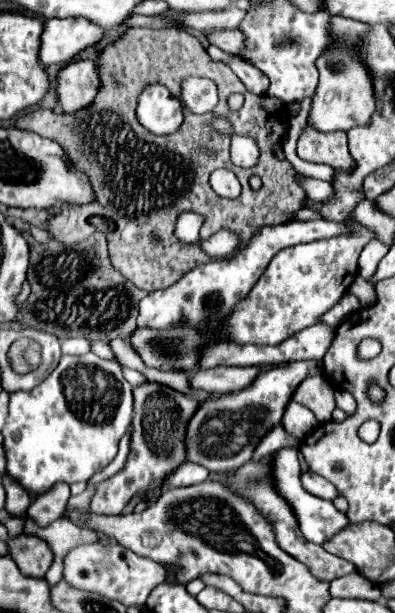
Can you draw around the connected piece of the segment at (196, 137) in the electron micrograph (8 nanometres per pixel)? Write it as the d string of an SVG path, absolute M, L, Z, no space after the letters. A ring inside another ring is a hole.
M132 28L100 52L100 58L98 58L96 66L98 66L98 74L100 74L100 90L98 90L94 102L88 108L82 108L74 114L58 114L58 112L40 108L40 110L28 112L28 114L24 114L22 118L16 120L16 128L36 132L36 134L40 134L48 140L56 140L66 150L66 156L72 162L72 166L88 176L88 180L92 184L92 190L94 190L94 200L92 202L88 202L88 204L62 204L60 210L46 222L46 228L48 228L48 232L54 240L58 240L66 246L80 244L80 242L88 240L90 234L94 232L94 228L88 222L92 216L112 220L116 224L116 230L108 234L108 252L110 252L112 266L124 278L134 282L138 288L150 292L150 290L168 288L172 282L180 280L180 276L184 276L184 272L196 268L202 262L210 262L210 256L198 244L188 246L188 244L180 244L176 240L174 222L176 222L176 216L180 212L192 210L192 212L198 212L198 214L204 216L202 240L208 240L218 230L228 228L228 230L236 232L244 244L252 238L252 234L260 226L264 226L264 224L284 224L284 222L292 220L292 214L300 208L300 200L304 200L306 194L300 188L300 184L296 184L296 180L294 180L292 164L288 160L276 162L274 156L272 156L274 142L282 142L282 138L288 130L288 106L286 104L282 104L280 100L270 100L270 96L252 96L252 94L248 94L244 84L240 82L240 78L224 62L214 62L208 56L208 52L202 48L202 44L192 34L182 32L182 30L174 30L174 28L160 28L160 30ZM188 76L202 76L202 78L210 78L212 82L216 82L218 94L220 94L218 106L208 114L198 115L192 114L192 112L184 112L184 122L182 122L180 130L176 130L174 134L156 136L156 134L148 132L136 120L136 98L138 98L138 94L144 90L144 86L148 86L152 82L158 82L162 86L168 86L168 90L172 94L180 96L180 84ZM236 92L242 92L246 96L246 102L240 110L232 112L228 108L226 98L230 98L230 94L236 94ZM214 116L226 116L232 122L236 134L256 138L256 144L260 148L260 158L258 158L256 166L238 168L230 162L230 138L222 136L222 134L216 134L214 130L210 130L206 126L208 120L214 118ZM216 168L228 168L238 176L238 180L242 184L242 194L236 200L220 198L210 188L208 176ZM252 174L258 174L262 178L262 188L260 190L252 190L248 186L248 178ZM152 234L160 234L160 244L158 246L152 246Z

